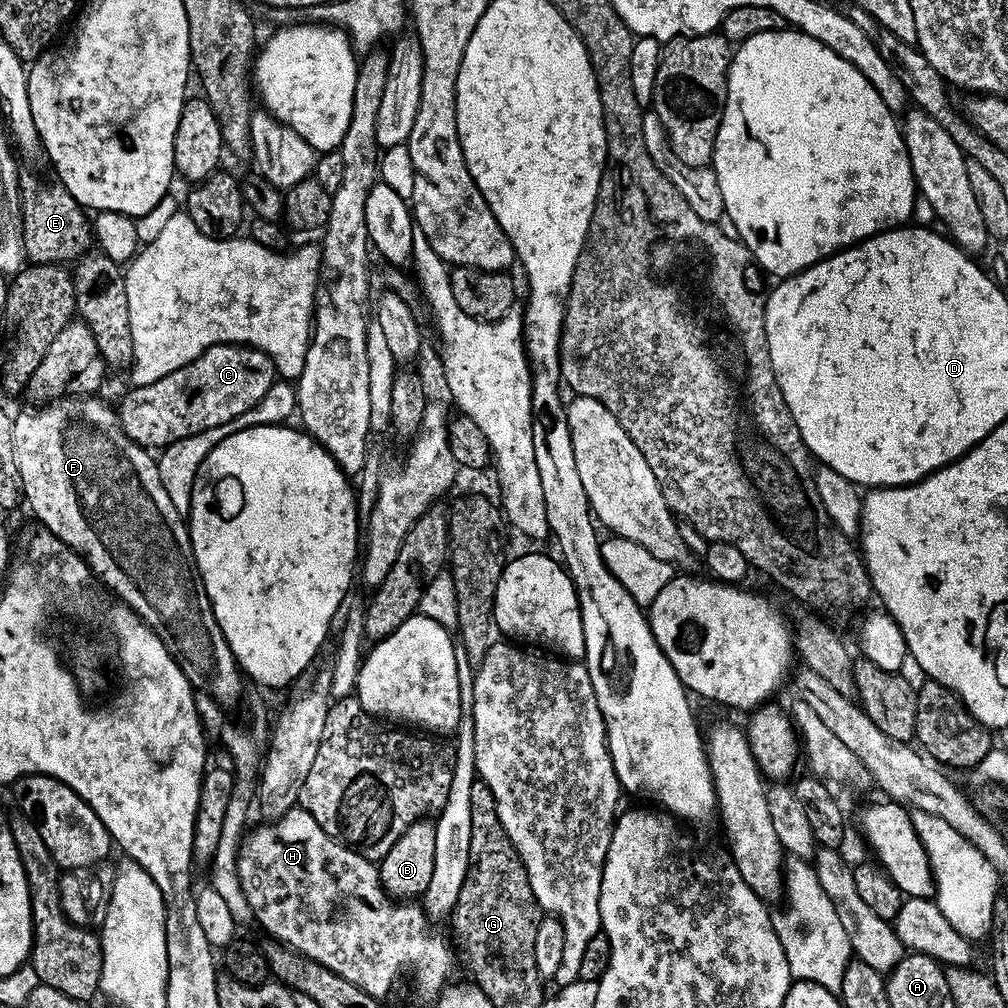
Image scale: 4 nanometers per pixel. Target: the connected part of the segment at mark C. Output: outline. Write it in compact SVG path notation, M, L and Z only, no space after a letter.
M215 344L194 358L194 362L174 370L174 374L166 374L166 378L158 378L158 382L146 386L129 387L129 392L114 409L126 438L149 450L163 450L169 444L202 434L202 430L210 430L210 426L222 426L222 422L246 414L246 410L258 406L258 402L266 398L266 390L270 390L277 379L274 362L261 348L249 348L246 344Z

